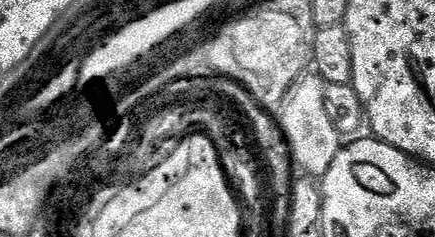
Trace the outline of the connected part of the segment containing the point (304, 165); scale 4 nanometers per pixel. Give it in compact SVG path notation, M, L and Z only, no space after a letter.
M304 74L298 82L285 94L282 104L277 108L279 127L287 139L291 149L291 158L296 169L299 168L304 177L322 178L333 166L333 158L337 158L341 147L341 137L335 123L329 118L329 110L325 110L325 85L317 74Z

